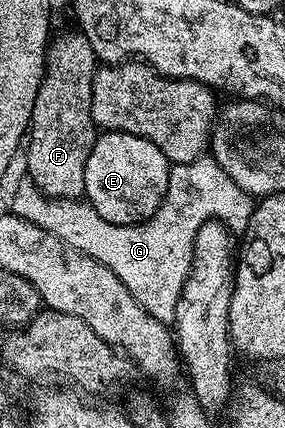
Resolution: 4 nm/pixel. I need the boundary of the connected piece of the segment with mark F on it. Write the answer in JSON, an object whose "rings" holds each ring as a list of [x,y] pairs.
{"rings":[[[79,31],[73,33],[60,33],[51,38],[48,43],[48,55],[44,63],[44,77],[40,80],[38,87],[38,99],[34,99],[34,111],[32,112],[32,123],[26,134],[26,149],[28,145],[28,173],[27,176],[35,185],[40,188],[48,197],[67,197],[69,199],[80,199],[85,196],[85,168],[86,161],[90,156],[91,148],[98,136],[98,127],[92,118],[92,84],[94,83],[94,75],[98,68],[98,62],[94,55],[94,47],[90,47],[90,39],[86,39],[86,35]]]}

